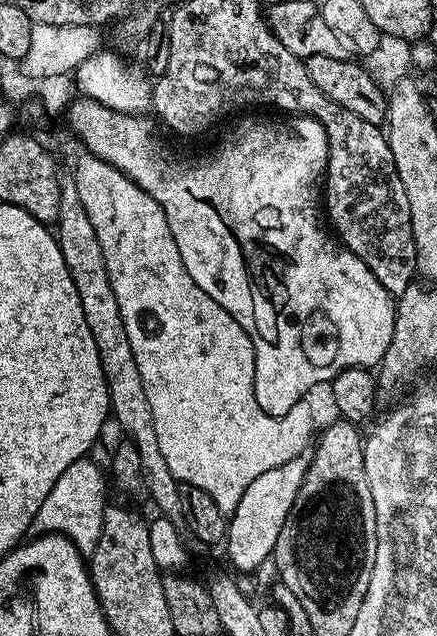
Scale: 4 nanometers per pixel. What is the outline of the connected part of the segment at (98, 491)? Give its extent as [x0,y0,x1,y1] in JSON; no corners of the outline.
[30,457,109,556]

